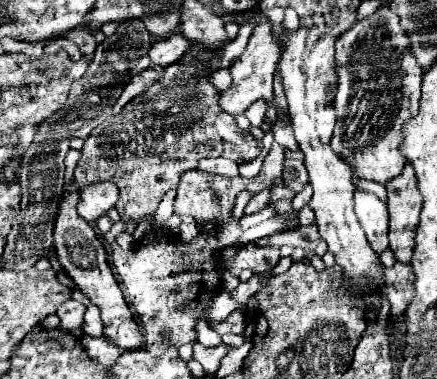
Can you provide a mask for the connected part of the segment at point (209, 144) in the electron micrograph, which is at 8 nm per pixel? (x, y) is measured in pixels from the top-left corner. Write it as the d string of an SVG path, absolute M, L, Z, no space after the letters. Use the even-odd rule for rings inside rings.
M192 43L186 55L164 67L156 79L144 93L136 95L130 103L124 105L120 111L120 119L126 121L126 133L130 133L130 153L114 153L114 157L90 157L86 155L86 145L82 149L82 159L76 165L74 179L78 185L92 185L98 181L112 181L120 189L120 199L116 203L116 209L120 217L140 217L140 215L150 215L156 211L158 203L162 197L170 191L176 189L180 183L180 177L184 171L194 169L200 159L204 157L228 157L232 161L252 161L254 157L260 155L260 148L254 145L254 137L250 133L242 133L234 121L234 117L226 111L220 109L218 99L220 91L212 85L212 71L208 69L210 61L222 57L222 47L218 49L208 49L200 43Z

